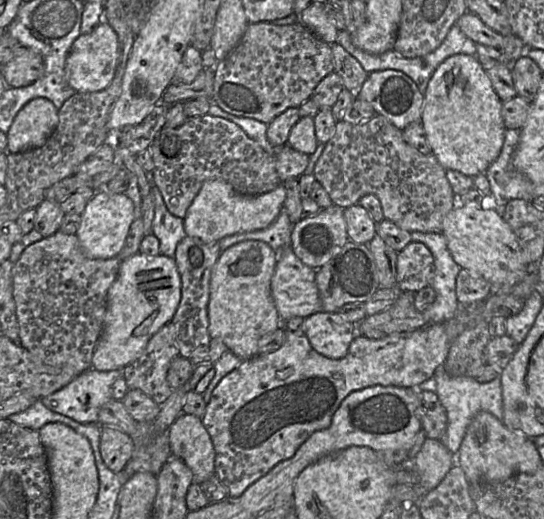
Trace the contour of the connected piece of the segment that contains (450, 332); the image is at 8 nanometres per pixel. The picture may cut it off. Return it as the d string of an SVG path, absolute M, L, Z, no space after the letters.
M484 301L460 306L455 316L445 322L392 333L381 339L357 335L347 355L340 359L330 359L315 351L302 330L287 331L286 339L278 350L242 360L215 387L201 418L215 451L215 474L227 488L228 496L240 496L279 462L291 458L312 433L327 429L333 414L351 392L374 385L426 389L435 370L445 363L454 339L465 329L484 320Z

